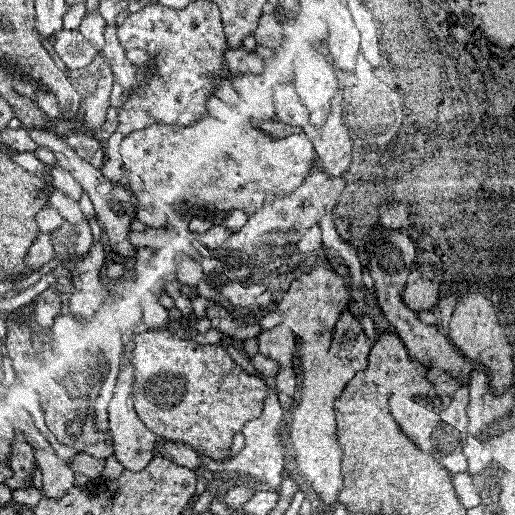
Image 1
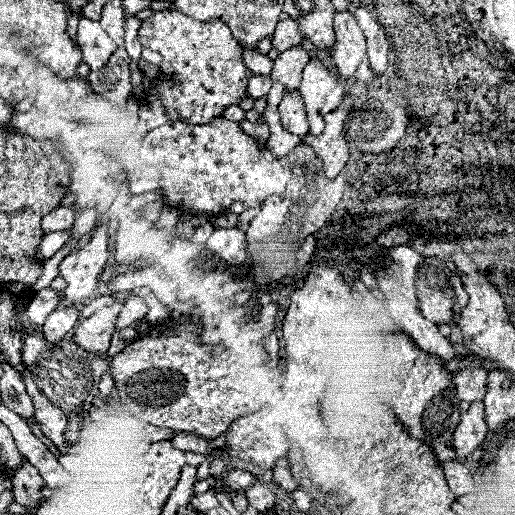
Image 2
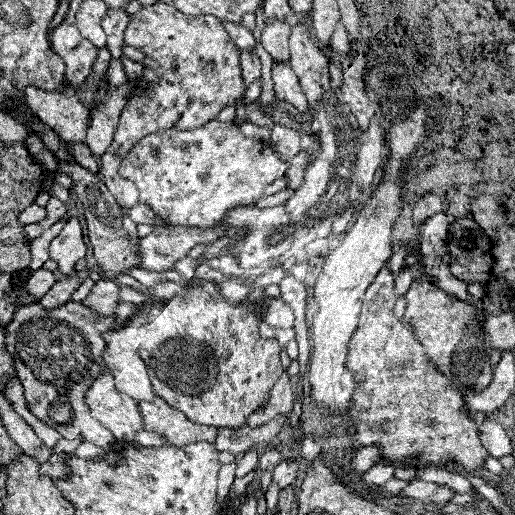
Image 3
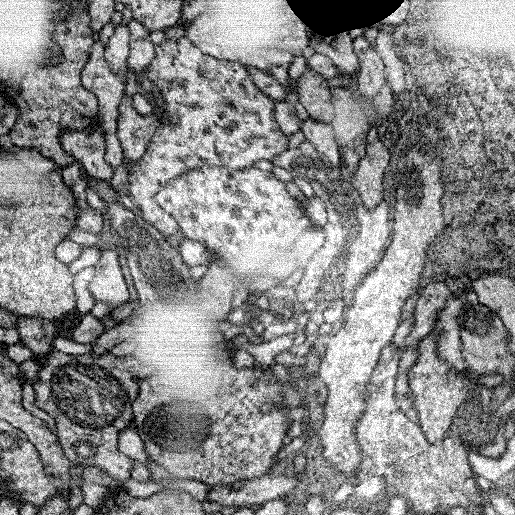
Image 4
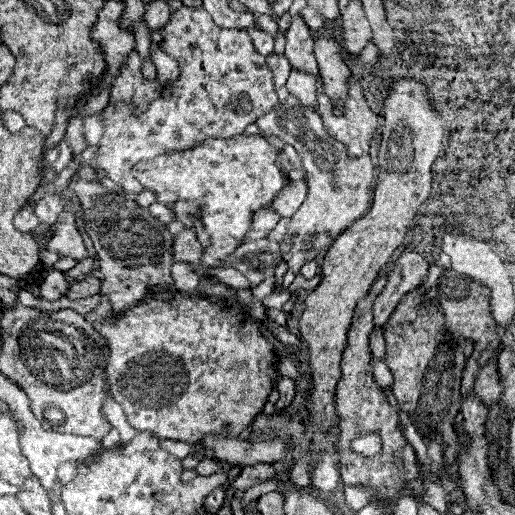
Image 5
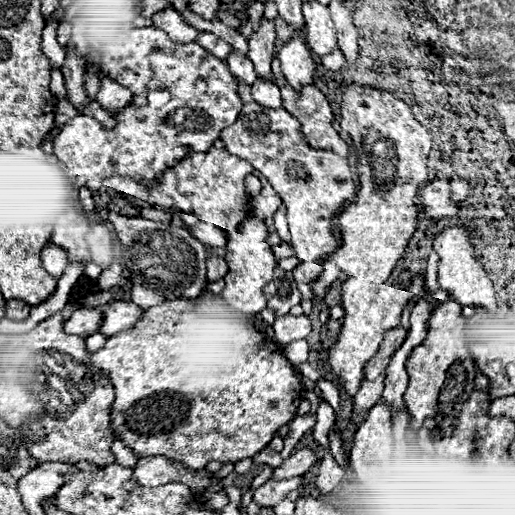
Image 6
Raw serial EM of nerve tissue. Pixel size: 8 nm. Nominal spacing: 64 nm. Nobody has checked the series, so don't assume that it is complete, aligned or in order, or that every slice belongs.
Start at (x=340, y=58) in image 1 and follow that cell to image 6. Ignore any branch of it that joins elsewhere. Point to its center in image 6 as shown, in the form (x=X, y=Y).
(x=320, y=30)

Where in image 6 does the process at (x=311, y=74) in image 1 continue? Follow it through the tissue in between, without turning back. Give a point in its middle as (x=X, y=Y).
(x=297, y=61)

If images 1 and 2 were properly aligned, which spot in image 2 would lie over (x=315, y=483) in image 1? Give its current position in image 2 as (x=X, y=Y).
(x=310, y=491)

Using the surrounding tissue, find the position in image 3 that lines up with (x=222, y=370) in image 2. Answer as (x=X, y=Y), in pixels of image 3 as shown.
(x=240, y=341)

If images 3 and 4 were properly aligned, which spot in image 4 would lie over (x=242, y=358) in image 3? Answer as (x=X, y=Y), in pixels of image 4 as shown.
(x=235, y=424)

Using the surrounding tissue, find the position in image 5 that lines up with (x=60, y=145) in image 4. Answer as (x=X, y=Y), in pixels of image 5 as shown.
(x=46, y=103)

